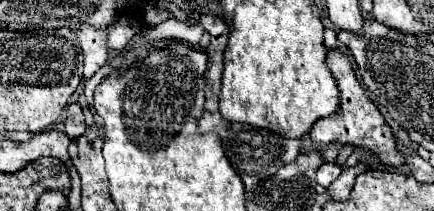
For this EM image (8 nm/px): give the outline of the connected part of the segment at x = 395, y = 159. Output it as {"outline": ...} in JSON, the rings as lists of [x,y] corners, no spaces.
{"outline":[[[331,50],[327,54],[327,66],[329,66],[329,70],[331,70],[337,86],[339,86],[339,92],[341,92],[341,108],[335,114],[331,114],[327,118],[321,118],[319,122],[313,124],[313,128],[309,132],[311,140],[317,146],[329,146],[333,142],[341,142],[341,144],[357,146],[361,150],[377,152],[381,164],[385,164],[387,168],[403,168],[407,162],[405,162],[403,152],[397,148],[397,138],[393,136],[393,132],[391,132],[389,124],[385,122],[383,114],[377,110],[377,106],[367,96],[365,88],[359,84],[357,76],[351,68],[349,58],[339,50]]]}

